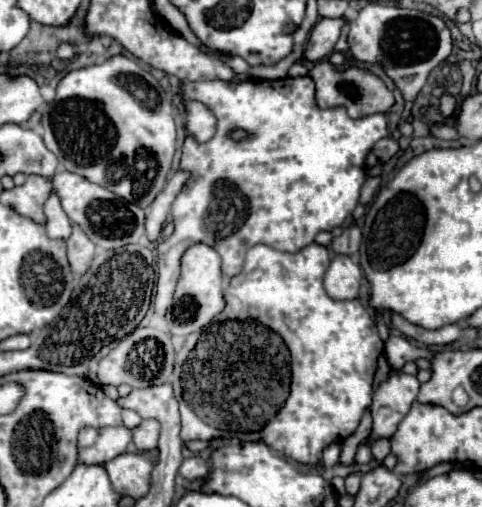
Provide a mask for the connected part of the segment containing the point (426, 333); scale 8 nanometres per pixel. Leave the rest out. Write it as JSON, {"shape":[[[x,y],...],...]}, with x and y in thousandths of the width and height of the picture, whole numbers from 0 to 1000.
{"shape":[[[813,615],[813,639],[842,667],[859,667],[884,682],[925,682],[925,679],[938,679],[942,671],[950,671],[959,659],[959,647],[950,639],[929,639],[929,643],[917,643],[905,651],[884,651],[876,643],[851,639],[842,627],[834,627],[822,615]]]}

